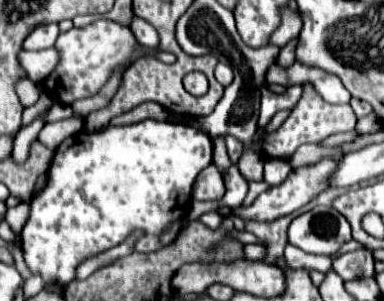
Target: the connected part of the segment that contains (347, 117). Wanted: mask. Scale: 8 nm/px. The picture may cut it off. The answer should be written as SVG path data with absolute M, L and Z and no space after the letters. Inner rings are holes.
M304 83L302 99L292 109L288 119L280 125L280 129L266 137L264 153L268 157L274 157L274 159L290 159L292 153L300 145L304 145L304 143L320 143L322 139L326 139L326 137L330 137L334 133L352 131L354 125L356 125L356 115L354 115L350 105L332 105L332 103L326 103L318 95L318 91L314 91L314 87L310 87L310 83Z

